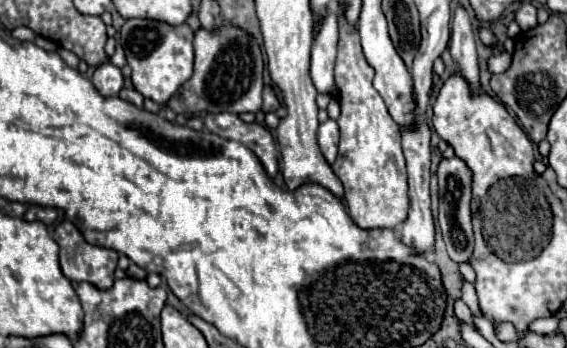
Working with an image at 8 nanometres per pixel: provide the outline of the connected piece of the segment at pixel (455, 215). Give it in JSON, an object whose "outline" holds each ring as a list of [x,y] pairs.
{"outline":[[[459,157],[451,159],[441,159],[439,169],[439,225],[443,231],[443,239],[447,243],[447,253],[455,263],[469,263],[473,255],[473,227],[471,227],[471,179],[473,173],[467,167],[467,163]]]}

